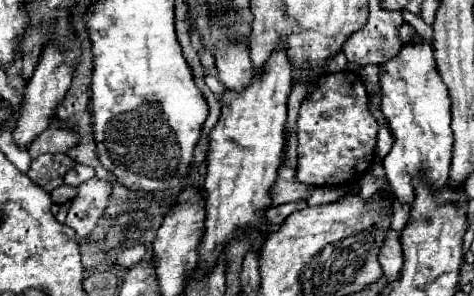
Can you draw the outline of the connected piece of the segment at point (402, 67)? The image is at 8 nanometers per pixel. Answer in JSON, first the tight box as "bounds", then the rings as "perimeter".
{"bounds":[379,36,453,202],"perimeter":[[[417,36],[405,44],[399,54],[383,62],[379,72],[381,86],[381,112],[387,118],[393,134],[393,146],[383,160],[387,182],[401,202],[413,200],[411,180],[415,174],[423,174],[425,182],[433,188],[445,186],[451,166],[453,132],[451,129],[451,100],[445,82],[437,74],[437,62],[433,58],[431,40]]]}

